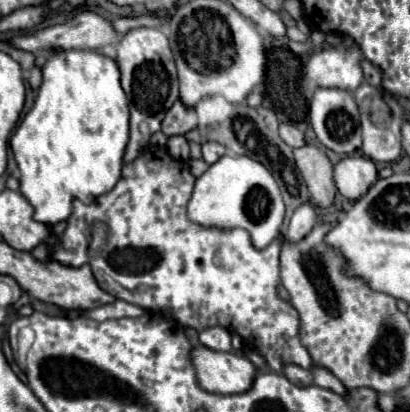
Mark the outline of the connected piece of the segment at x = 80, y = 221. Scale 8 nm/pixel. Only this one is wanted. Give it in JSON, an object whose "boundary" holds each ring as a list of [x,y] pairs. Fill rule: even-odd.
{"boundary":[[[147,146],[139,158],[135,158],[131,164],[125,164],[125,166],[123,166],[121,178],[119,178],[117,186],[115,186],[111,192],[107,192],[107,194],[95,198],[91,204],[83,204],[83,202],[79,202],[79,200],[73,200],[73,212],[71,212],[71,216],[67,218],[67,228],[65,228],[63,238],[59,240],[59,244],[57,244],[57,248],[53,250],[51,256],[53,256],[55,260],[59,260],[61,264],[69,264],[69,266],[75,266],[75,268],[77,268],[77,266],[83,266],[83,264],[91,264],[93,272],[101,270],[103,274],[111,276],[115,282],[119,282],[119,284],[123,286],[123,292],[117,294],[117,298],[121,298],[121,300],[125,300],[125,302],[129,302],[129,304],[137,304],[137,306],[143,306],[143,308],[147,308],[147,310],[173,310],[173,316],[175,316],[175,320],[177,320],[179,324],[191,326],[191,328],[195,328],[195,330],[205,330],[205,328],[209,328],[209,326],[223,326],[223,328],[227,328],[229,332],[237,332],[243,339],[245,346],[251,346],[257,350],[257,352],[261,352],[261,354],[265,356],[265,360],[267,360],[267,366],[269,366],[271,370],[275,370],[275,372],[281,372],[281,370],[283,370],[283,352],[281,352],[281,346],[283,346],[283,330],[285,330],[285,364],[297,364],[297,366],[303,366],[303,368],[311,368],[311,356],[309,356],[309,352],[303,348],[303,344],[299,342],[299,314],[295,312],[295,308],[293,308],[289,302],[283,302],[283,300],[277,296],[277,284],[279,284],[279,254],[281,254],[281,242],[283,242],[283,238],[281,238],[281,236],[275,238],[265,250],[259,252],[259,250],[253,248],[249,234],[247,234],[245,230],[241,230],[241,228],[223,230],[223,232],[221,232],[221,230],[211,230],[211,228],[205,230],[203,226],[189,222],[189,218],[187,218],[187,184],[185,184],[187,180],[195,180],[195,176],[189,172],[189,164],[187,164],[187,162],[171,158],[171,154],[169,154],[167,148],[161,150],[161,146]],[[215,252],[221,254],[219,264],[215,262]]]}

